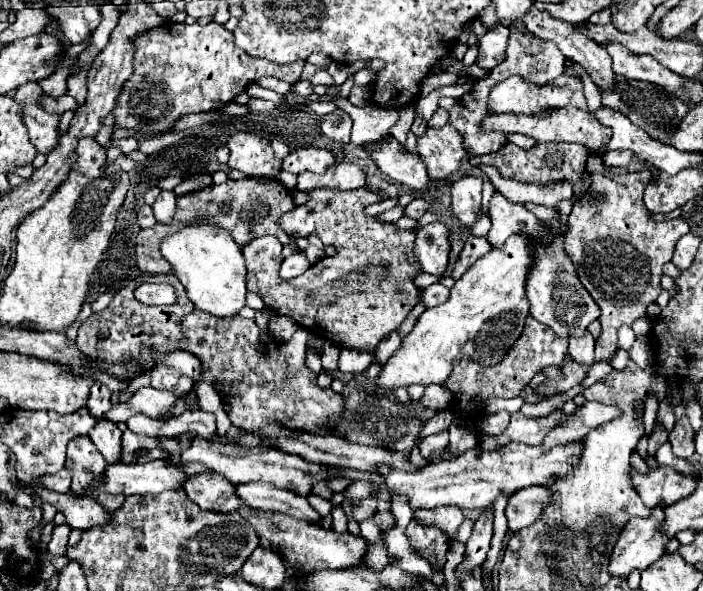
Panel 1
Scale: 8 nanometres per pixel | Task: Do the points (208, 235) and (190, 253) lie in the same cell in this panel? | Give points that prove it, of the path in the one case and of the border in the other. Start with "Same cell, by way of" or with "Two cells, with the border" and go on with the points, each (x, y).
Same cell, by way of (197, 243)

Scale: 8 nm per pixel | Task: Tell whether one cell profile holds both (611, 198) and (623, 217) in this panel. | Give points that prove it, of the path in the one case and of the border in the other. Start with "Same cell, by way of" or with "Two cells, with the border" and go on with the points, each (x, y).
Same cell, by way of (612, 210)

